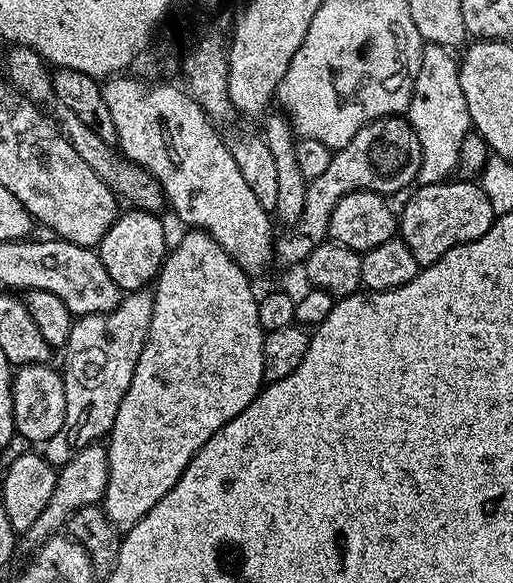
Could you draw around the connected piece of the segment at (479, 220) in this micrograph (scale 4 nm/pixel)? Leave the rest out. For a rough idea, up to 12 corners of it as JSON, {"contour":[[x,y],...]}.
{"contour":[[477,181],[419,185],[400,237],[419,264],[495,220]]}

